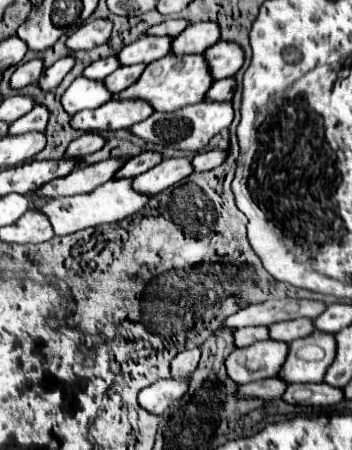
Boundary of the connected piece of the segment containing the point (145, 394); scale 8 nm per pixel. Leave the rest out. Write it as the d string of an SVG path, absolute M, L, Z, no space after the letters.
M162 378L140 390L138 402L152 414L162 414L174 402L178 402L188 390L190 378Z

